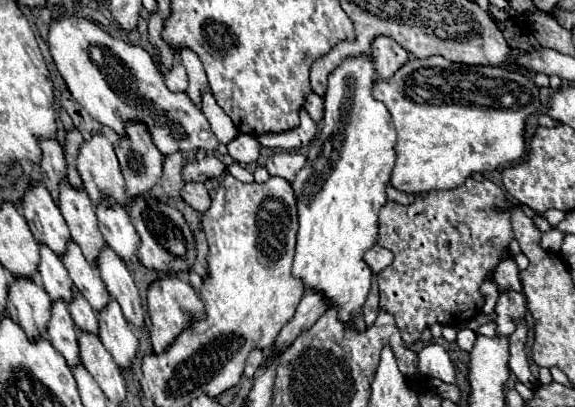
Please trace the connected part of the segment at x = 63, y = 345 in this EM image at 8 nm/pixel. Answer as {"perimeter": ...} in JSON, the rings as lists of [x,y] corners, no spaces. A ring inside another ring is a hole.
{"perimeter":[[[57,299],[51,305],[51,319],[47,323],[47,339],[65,357],[69,367],[79,363],[77,329],[75,329],[71,315],[69,315],[67,303],[63,299]]]}

